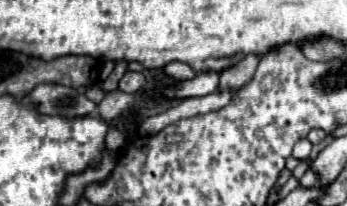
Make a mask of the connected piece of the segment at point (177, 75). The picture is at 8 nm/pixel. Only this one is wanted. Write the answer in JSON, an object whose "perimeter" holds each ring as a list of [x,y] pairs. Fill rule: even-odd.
{"perimeter":[[[180,61],[170,62],[164,70],[166,70],[166,74],[175,81],[187,80],[196,75],[188,64]]]}

